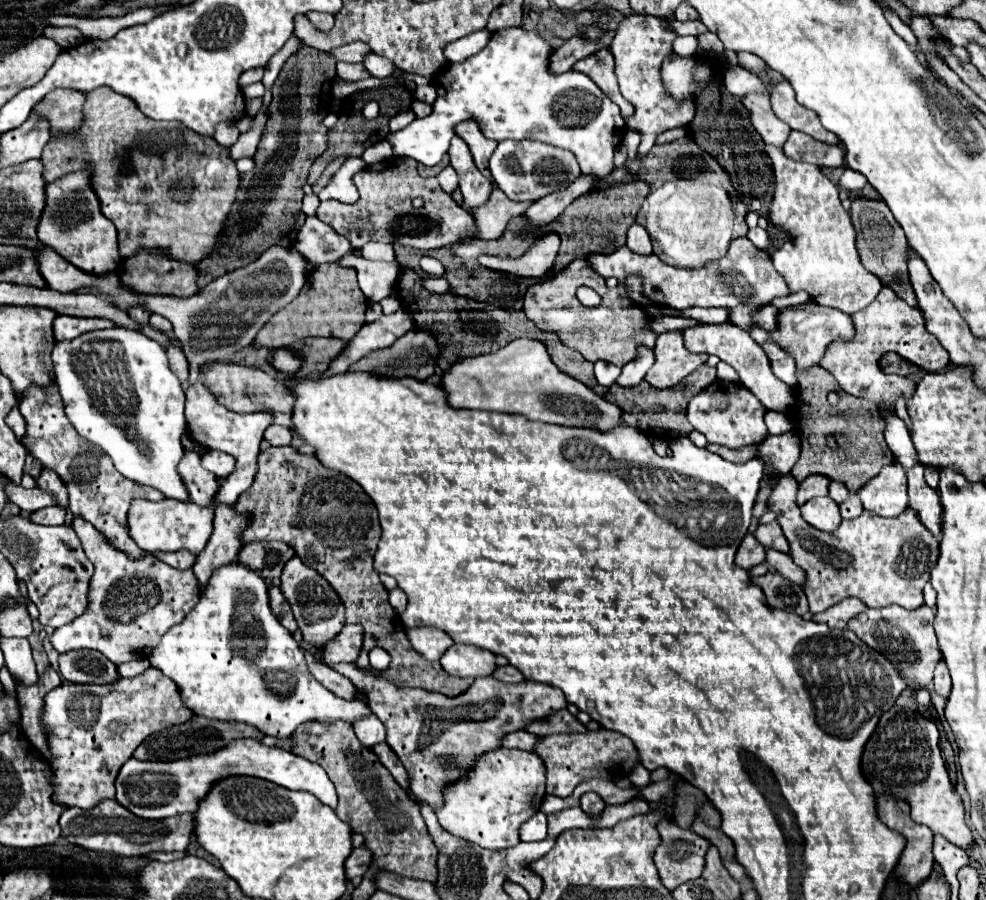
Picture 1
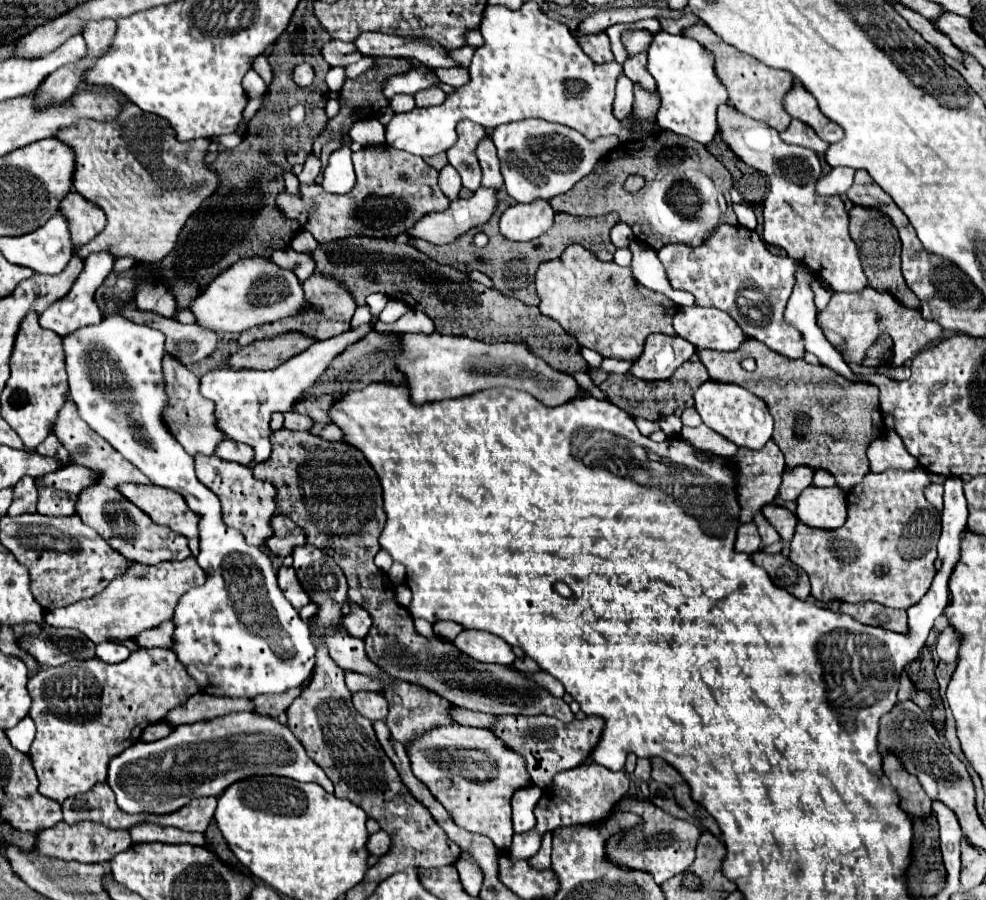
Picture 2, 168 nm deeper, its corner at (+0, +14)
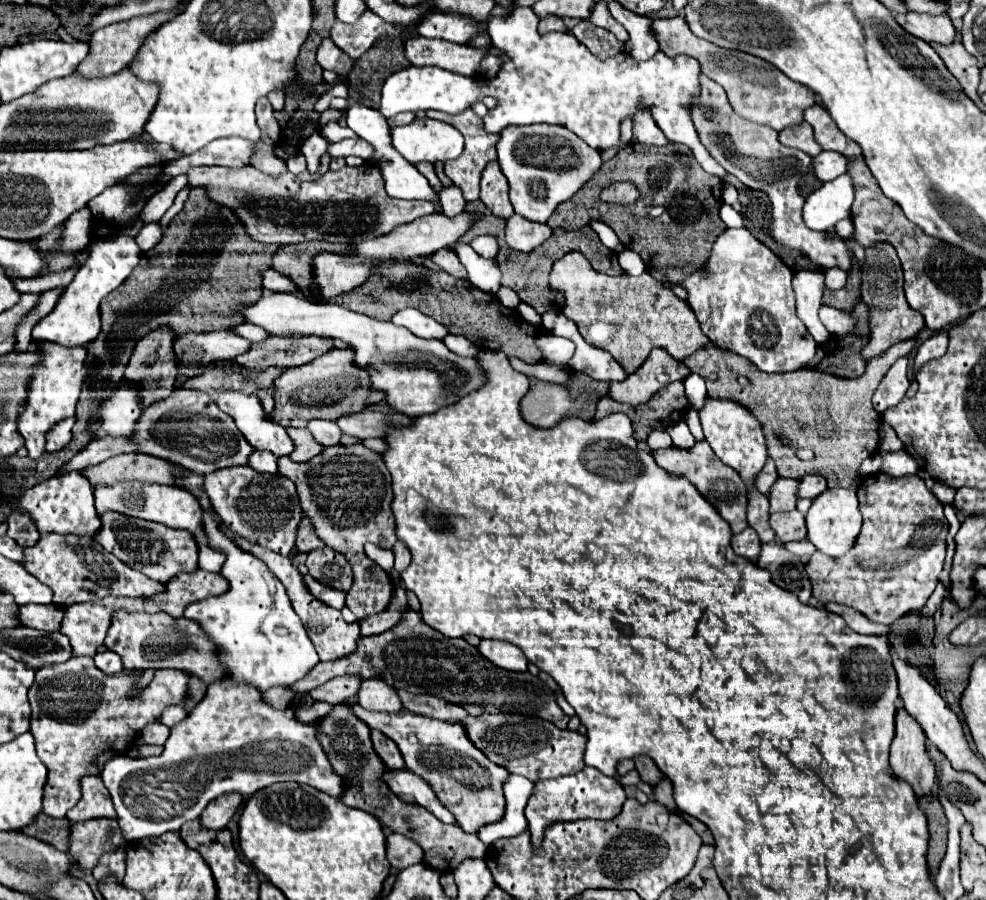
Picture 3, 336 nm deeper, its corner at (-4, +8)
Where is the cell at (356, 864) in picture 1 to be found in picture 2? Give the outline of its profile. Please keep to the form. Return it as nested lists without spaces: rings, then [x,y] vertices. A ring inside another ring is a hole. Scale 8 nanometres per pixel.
[[[384,830],[372,834],[372,836],[368,838],[368,842],[366,842],[368,854],[370,854],[370,856],[376,856],[376,858],[382,856],[382,854],[386,854],[388,846],[390,846],[390,838],[388,838],[388,834],[386,834]]]

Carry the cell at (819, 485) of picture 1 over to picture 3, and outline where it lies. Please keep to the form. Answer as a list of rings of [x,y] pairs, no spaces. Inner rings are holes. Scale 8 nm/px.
[[[778,478],[768,494],[770,512],[788,512],[796,508],[796,488],[798,480],[792,478]]]

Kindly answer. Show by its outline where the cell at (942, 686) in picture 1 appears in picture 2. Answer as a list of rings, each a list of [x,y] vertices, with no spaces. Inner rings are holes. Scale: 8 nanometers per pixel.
[[[950,626],[944,632],[940,632],[936,642],[936,652],[944,664],[956,662],[956,634],[952,634]]]

